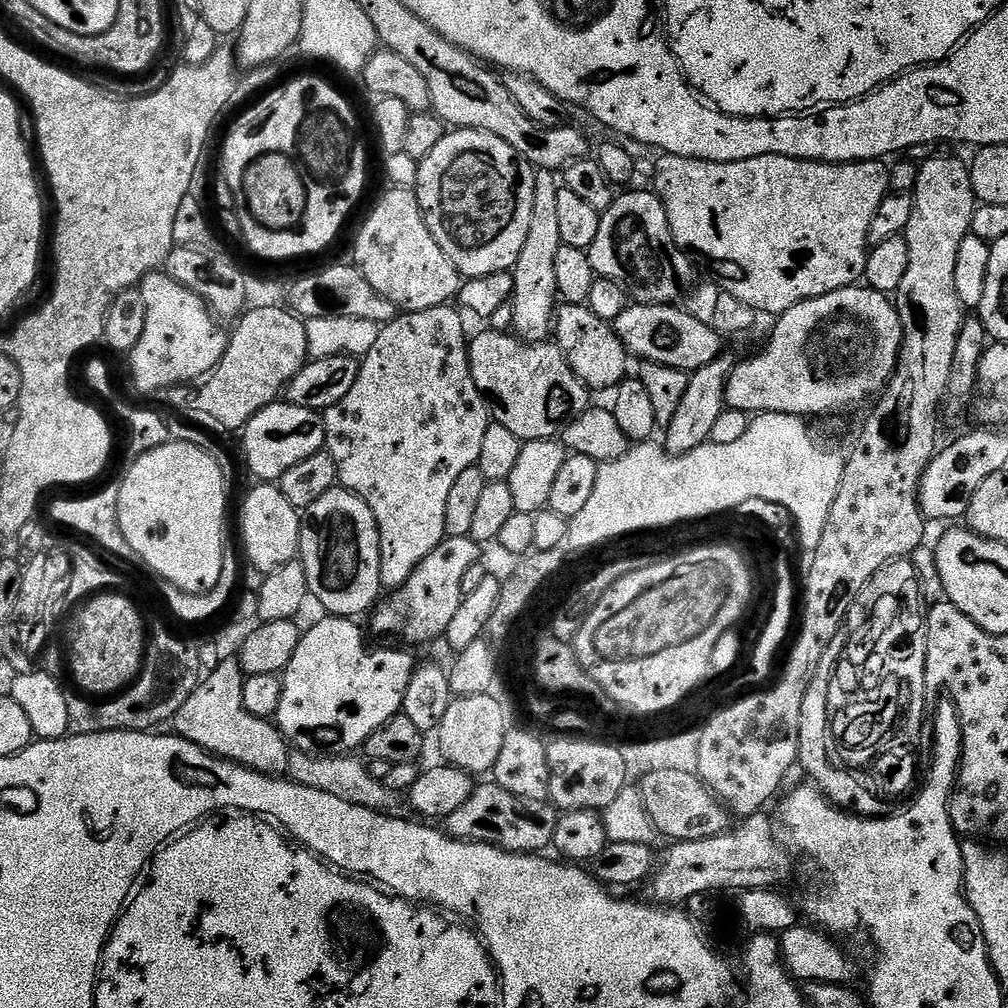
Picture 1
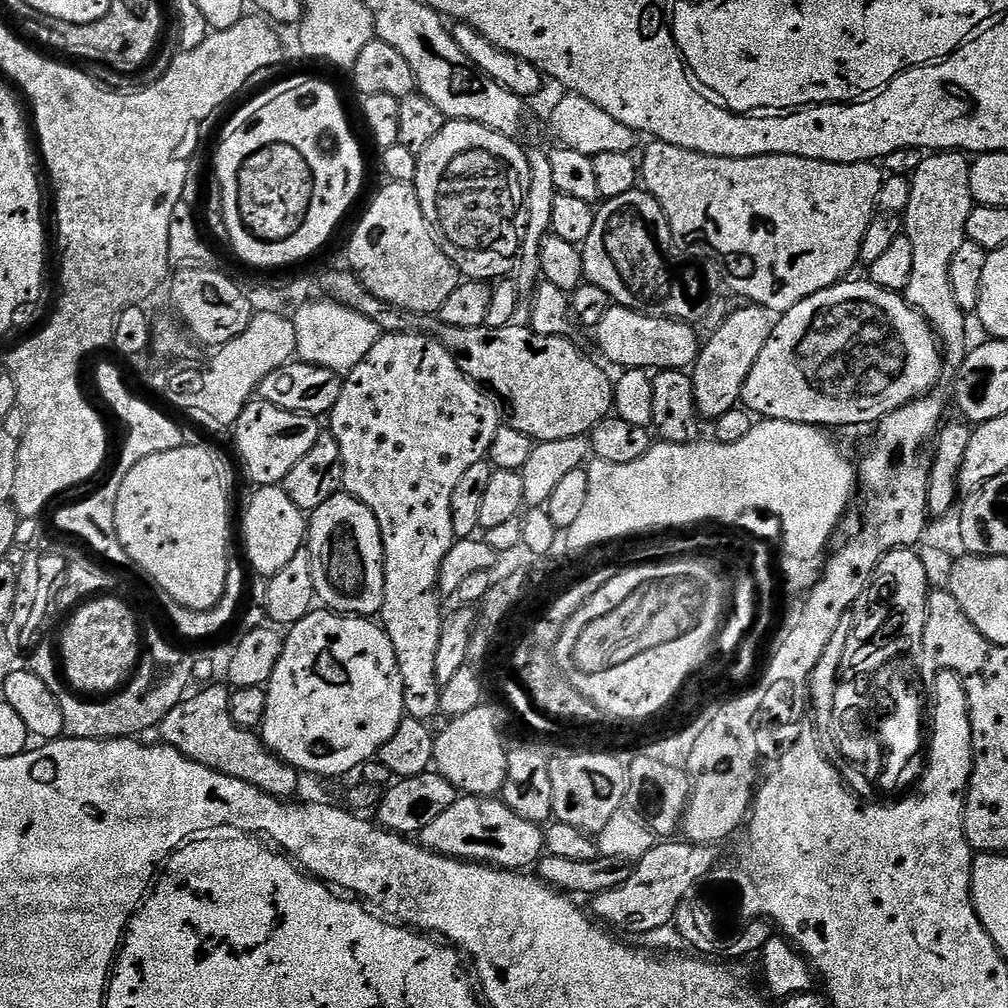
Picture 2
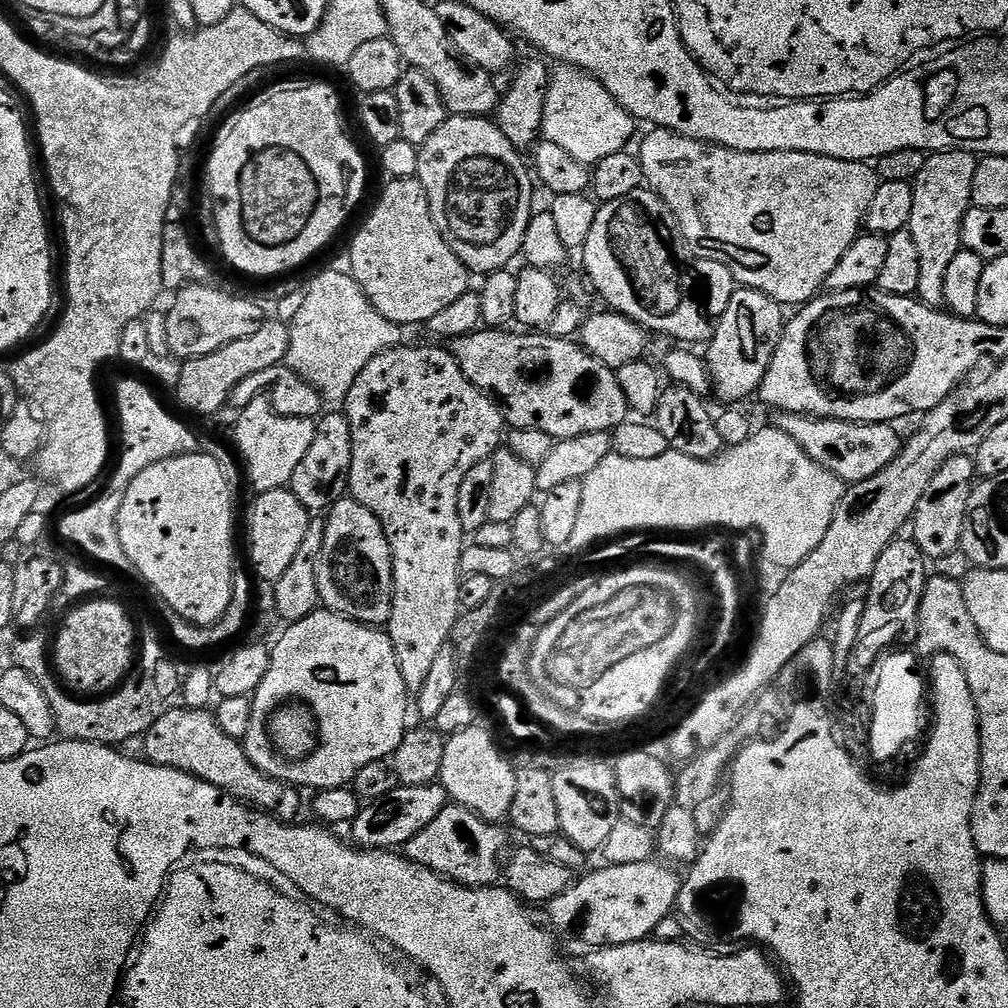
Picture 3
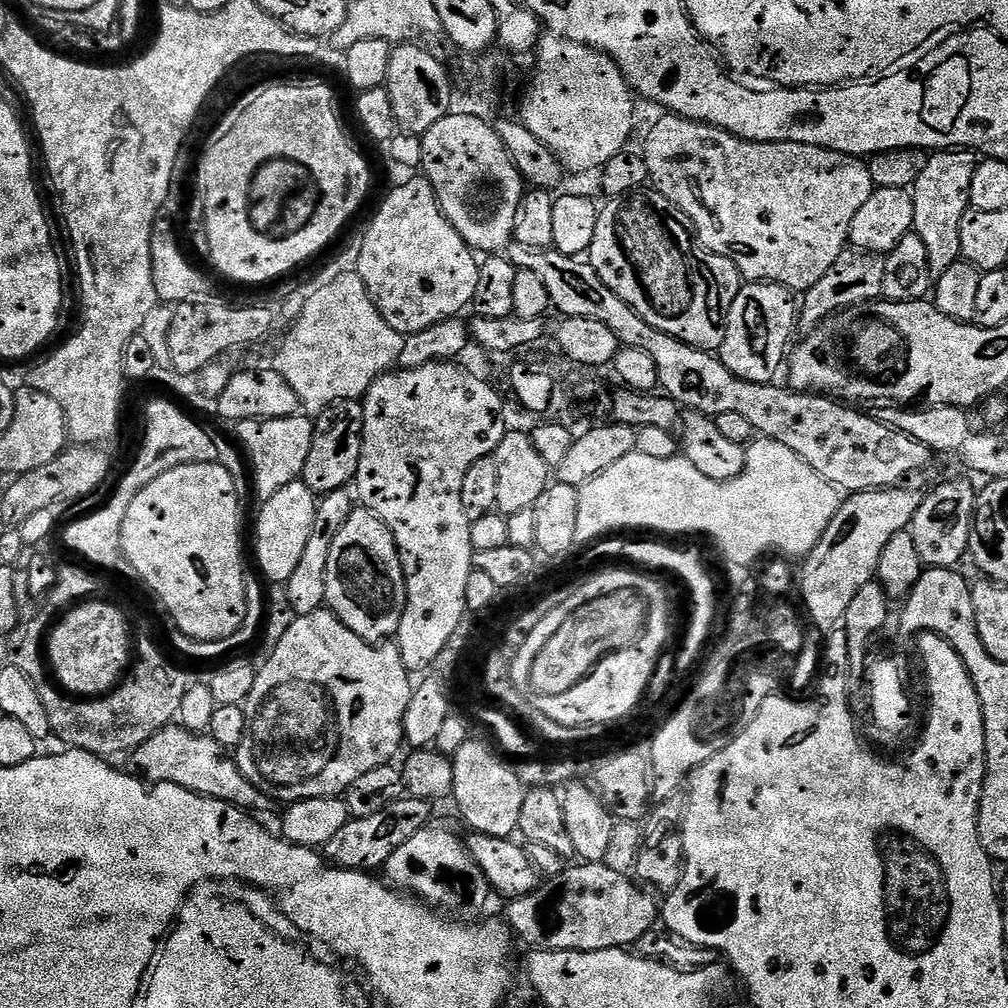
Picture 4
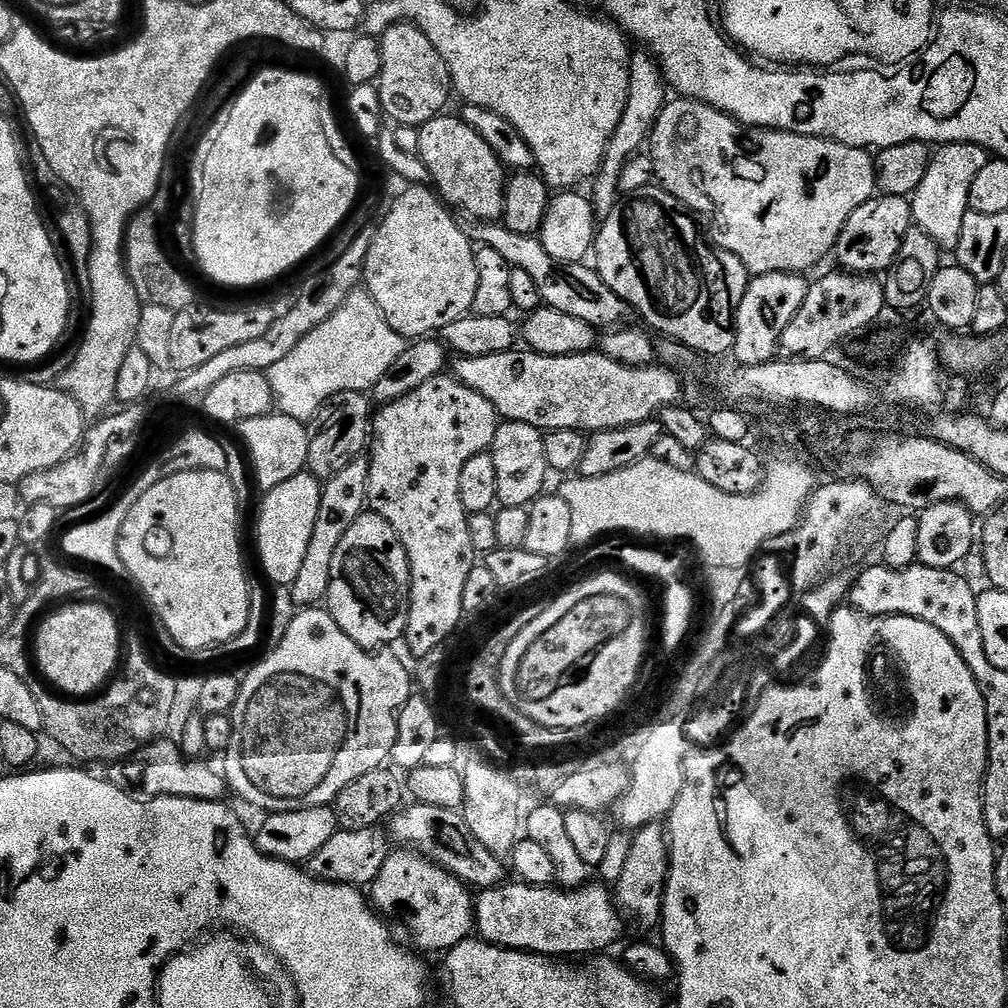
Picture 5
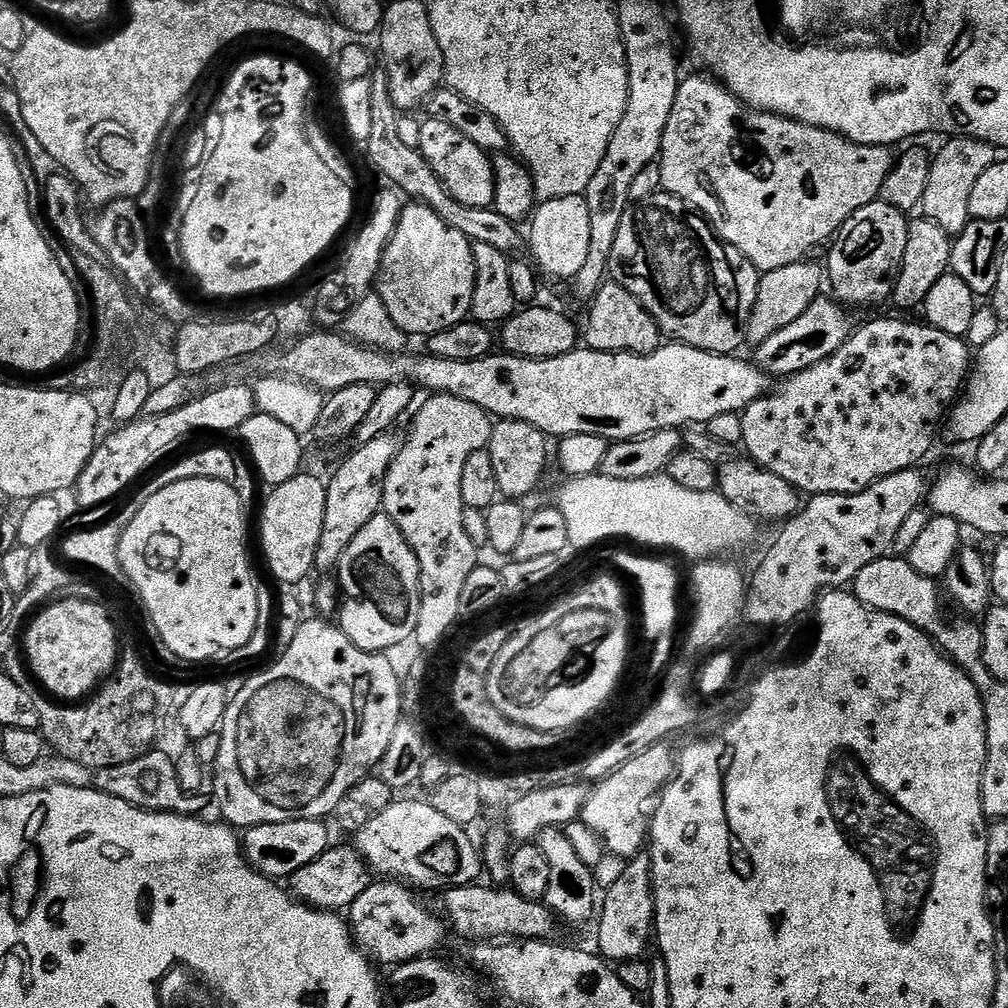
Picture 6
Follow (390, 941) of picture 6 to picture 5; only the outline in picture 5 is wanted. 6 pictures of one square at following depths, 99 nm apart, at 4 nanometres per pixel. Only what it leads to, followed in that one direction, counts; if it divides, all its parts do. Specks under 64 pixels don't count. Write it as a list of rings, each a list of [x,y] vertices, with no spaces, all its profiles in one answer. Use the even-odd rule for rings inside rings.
[[[415,850],[396,851],[389,854],[378,878],[370,885],[372,907],[381,917],[397,916],[412,931],[413,946],[424,952],[443,954],[469,939],[476,927],[473,889],[463,880],[442,875],[439,865]]]

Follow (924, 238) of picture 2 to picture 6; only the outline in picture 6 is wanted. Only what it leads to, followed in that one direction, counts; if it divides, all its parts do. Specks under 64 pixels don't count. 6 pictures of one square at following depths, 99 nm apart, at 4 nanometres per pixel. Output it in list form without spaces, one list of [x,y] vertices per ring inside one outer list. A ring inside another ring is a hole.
[[[968,136],[959,138],[948,138],[943,141],[945,144],[940,149],[935,150],[931,157],[932,169],[930,170],[929,181],[927,183],[924,201],[922,203],[922,216],[925,220],[932,220],[942,230],[946,230],[949,236],[955,238],[959,236],[970,219],[970,193],[974,191],[974,186],[978,183],[978,178],[982,175],[982,170],[986,170],[990,165],[997,163],[998,152],[991,144],[984,140],[971,140]]]

